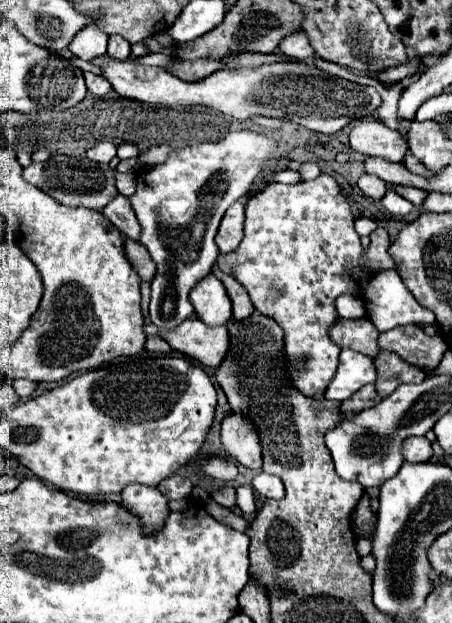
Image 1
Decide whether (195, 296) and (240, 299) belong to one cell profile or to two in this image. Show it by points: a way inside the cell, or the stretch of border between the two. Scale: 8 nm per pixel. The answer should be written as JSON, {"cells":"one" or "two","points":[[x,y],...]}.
{"cells":"two","points":[[212,271],[224,283],[224,286],[226,287],[228,294],[230,295],[230,300],[232,301],[231,321]]}

